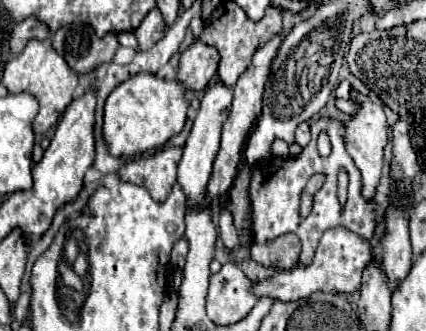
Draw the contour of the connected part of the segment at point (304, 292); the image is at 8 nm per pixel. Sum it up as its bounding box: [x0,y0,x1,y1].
[253,228,373,302]

